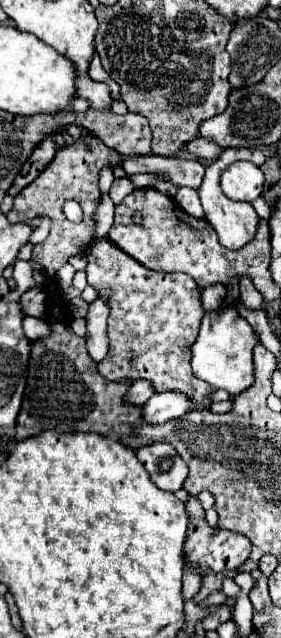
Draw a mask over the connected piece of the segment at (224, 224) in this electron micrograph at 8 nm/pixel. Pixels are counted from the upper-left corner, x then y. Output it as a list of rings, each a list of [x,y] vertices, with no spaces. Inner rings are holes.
[[[225,149],[221,153],[221,157],[207,167],[205,171],[205,177],[203,177],[203,185],[201,185],[201,191],[199,191],[199,199],[201,199],[201,205],[205,209],[205,219],[211,223],[211,227],[217,231],[219,235],[219,243],[225,247],[225,249],[231,249],[231,251],[237,251],[241,247],[245,247],[257,233],[257,225],[259,225],[259,217],[253,209],[251,203],[237,203],[237,201],[229,201],[223,193],[221,193],[221,187],[219,187],[219,175],[221,175],[221,169],[225,169],[225,165],[231,165],[235,161],[251,161],[253,165],[261,167],[265,163],[265,155],[261,151],[251,151],[251,149]]]

